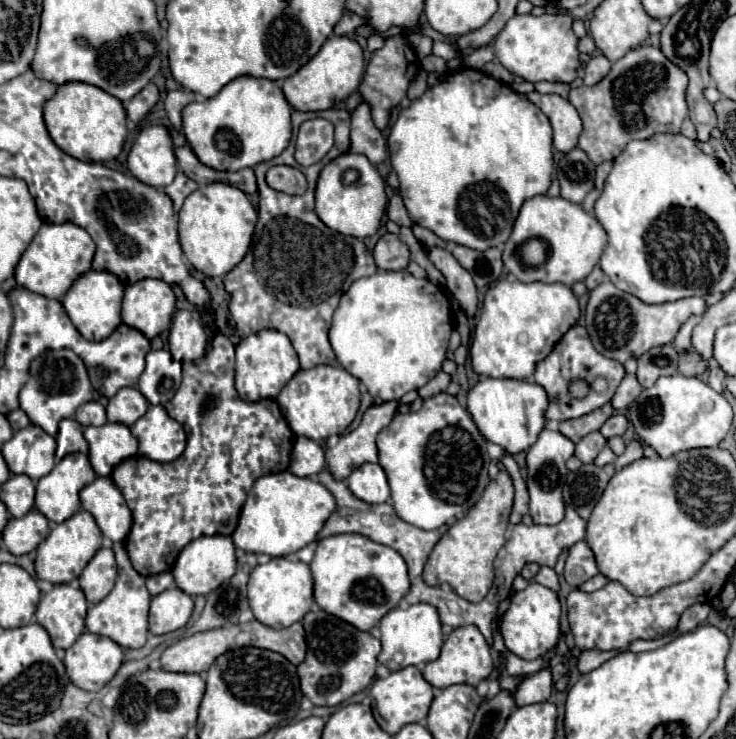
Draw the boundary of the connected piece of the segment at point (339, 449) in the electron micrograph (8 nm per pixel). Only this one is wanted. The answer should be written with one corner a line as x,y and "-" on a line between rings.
397,403
373,405
365,411
361,425
339,437
337,445
325,449
327,469
335,479
347,479
353,469
361,463
377,463
377,445
375,439
383,427
387,427
395,415

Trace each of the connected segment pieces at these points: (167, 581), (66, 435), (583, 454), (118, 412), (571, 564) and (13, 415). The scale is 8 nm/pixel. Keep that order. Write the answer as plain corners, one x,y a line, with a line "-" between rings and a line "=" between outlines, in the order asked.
169,571
147,577
147,589
151,595
159,595
161,591
165,591
169,587
173,587
173,575
=
61,419
57,433
57,459
69,453
87,453
87,443
83,439
83,427
75,419
=
595,431
595,433
589,433
585,439
581,439
577,445
575,445
575,457
583,463
593,463
593,459
597,457
597,453
605,447
607,439
=
133,387
121,389
115,397
109,399
107,405
107,419
111,423
123,423
123,425
133,425
141,415
145,415
149,403
147,399
=
585,541
575,543
569,549
567,561
565,561
565,571
563,577
571,587
579,587
581,583
585,583
587,579
591,579
593,575
597,575
597,565
593,559
593,553
589,549
589,545
=
21,409
11,411
11,413
7,415
7,419
9,419
9,423
11,423
11,429
13,429
13,431
19,431
19,429
25,429
25,427
29,427
29,425
31,425
29,417
27,417
27,415
25,415
25,411
21,411

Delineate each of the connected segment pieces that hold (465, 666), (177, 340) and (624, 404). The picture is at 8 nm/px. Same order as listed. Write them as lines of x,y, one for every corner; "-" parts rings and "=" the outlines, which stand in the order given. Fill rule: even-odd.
465,625
465,627
457,627
453,629
453,633
445,639
441,655
427,663
423,669
423,677
427,683
431,683
433,687
445,689
449,685
457,685
457,683
467,683
471,687
475,687
479,681
487,679
493,673
495,665
493,665
493,657
491,657
491,649
485,641
485,637
477,631
475,625
=
177,311
169,331
169,351
175,361
195,361
203,357
207,347
207,333
201,317
193,311
=
625,375
625,379
621,381
621,385
619,385
619,389
615,391
615,395
613,395
613,399
611,399
611,405
613,405
613,409
627,409
635,399
637,399
637,395
641,393
641,385
637,383
637,379
635,379
635,375

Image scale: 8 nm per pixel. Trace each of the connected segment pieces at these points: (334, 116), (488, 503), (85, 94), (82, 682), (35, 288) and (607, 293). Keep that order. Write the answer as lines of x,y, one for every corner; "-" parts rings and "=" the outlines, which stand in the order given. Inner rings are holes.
327,109
317,113
299,113
293,111
293,139
289,147
275,159
267,163
259,163
255,167
257,187
259,187
259,221
255,227
251,251
245,259
225,275
225,289
231,293
229,309
237,325
237,333
241,337
253,335
263,329
275,329
289,337
293,343
301,369
313,369
317,365
333,365
335,353
329,345
327,333
331,327
333,311
341,295
349,289
355,279
369,277
377,271
373,263
373,255
367,251
363,241
355,239
355,247
349,237
331,231
313,211
313,191
321,169
333,161
335,157
349,151
349,131
351,131
351,115
345,109
-
323,117
335,125
335,145
319,163
301,167
295,157
295,135
297,127
307,121
-
273,165
291,165
299,167
309,181
309,189
301,197
291,197
287,193
279,193
265,183
265,171
=
503,469
487,485
477,505
439,539
439,543
435,545
425,563
423,571
425,583
429,585
447,583
459,597
467,601
481,601
493,583
493,559
497,557
497,551
505,543
511,507
513,507
513,485
509,473
=
63,83
57,87
55,95
45,103
45,125
55,141
55,145
67,155
79,161
101,163
113,159
121,153
125,135
127,135
127,119
125,109
119,99
93,87
89,83
=
83,633
65,651
65,669
73,685
83,691
103,689
123,663
123,649
109,637
=
43,223
17,263
15,281
37,295
61,301
67,289
73,285
73,281
91,269
93,253
95,253
95,243
85,229
73,223
63,223
63,225
=
605,281
589,293
589,303
585,307
585,329
591,337
593,347
601,355
625,363
629,357
637,359
653,347
671,345
679,327
687,321
687,317
701,315
705,313
705,309
707,305
705,299
701,297
689,297
661,305
647,305
637,297
617,289
611,281

